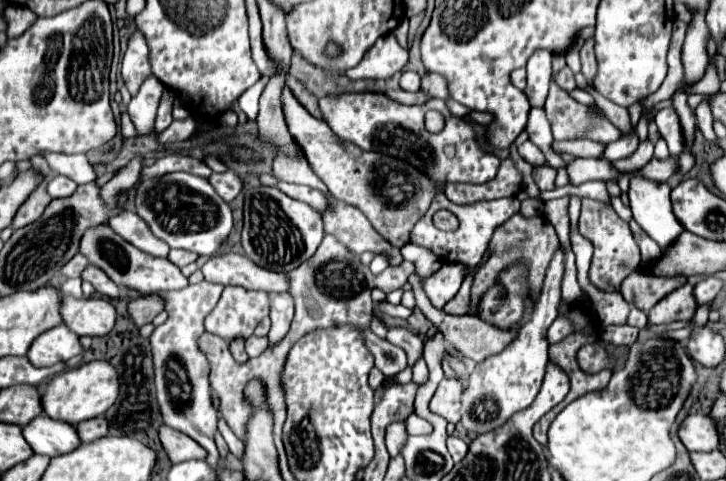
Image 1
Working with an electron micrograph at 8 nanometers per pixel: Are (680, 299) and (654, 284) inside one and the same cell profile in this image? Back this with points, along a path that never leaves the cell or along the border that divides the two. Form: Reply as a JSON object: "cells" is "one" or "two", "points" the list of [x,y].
{"cells":"two","points":[[647,313],[660,299],[669,295],[672,291],[683,287],[687,282]]}

